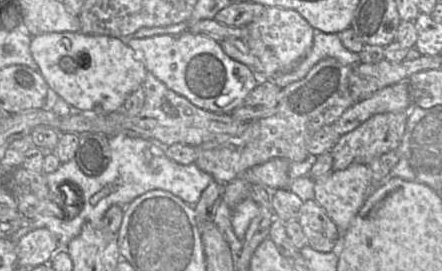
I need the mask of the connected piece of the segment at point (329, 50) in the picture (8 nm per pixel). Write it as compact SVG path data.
M314 29L313 45L308 54L291 71L275 74L267 79L280 88L303 79L310 69L322 59L331 57L337 59L344 65L353 66L360 63L359 53L346 49L338 33L324 33Z

